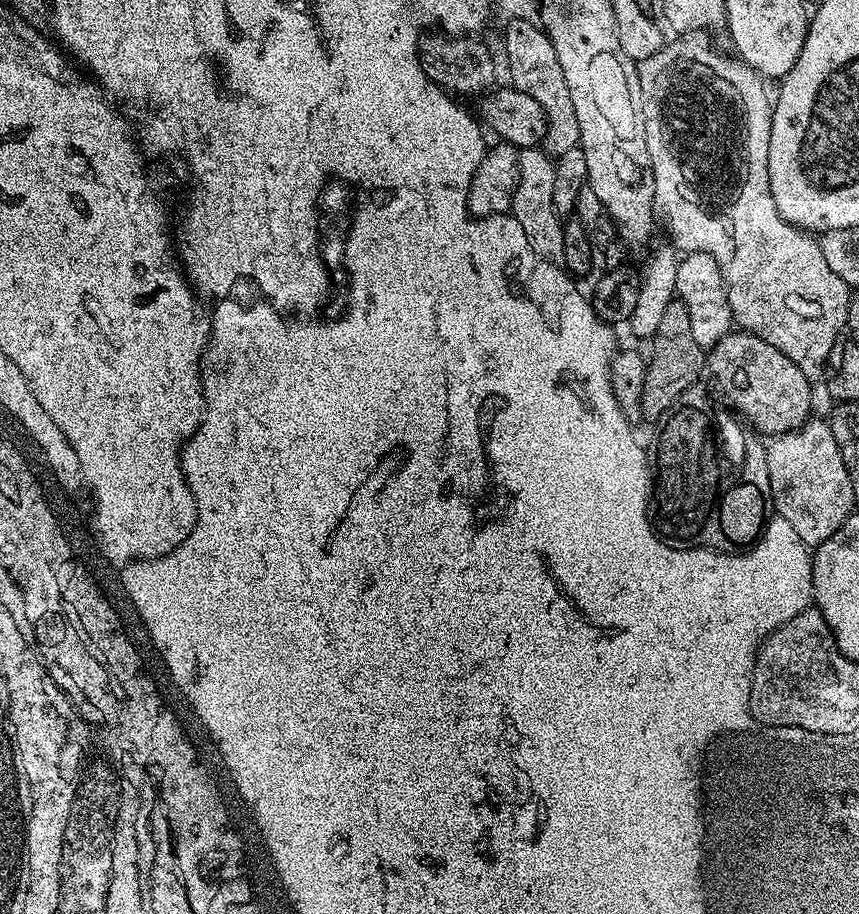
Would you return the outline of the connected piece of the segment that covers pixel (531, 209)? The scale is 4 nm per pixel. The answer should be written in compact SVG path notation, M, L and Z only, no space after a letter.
M543 147L519 149L520 179L512 192L510 215L522 224L526 238L535 248L539 257L551 261L562 261L562 217L554 210L553 157Z

